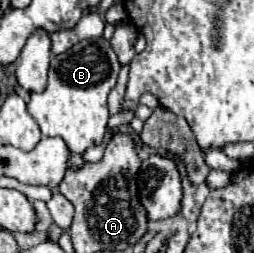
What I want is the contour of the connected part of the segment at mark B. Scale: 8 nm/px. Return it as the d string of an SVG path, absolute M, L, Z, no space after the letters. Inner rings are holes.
M105 38L83 40L71 50L53 56L47 88L41 94L31 94L27 104L29 114L37 120L43 136L61 136L69 150L77 154L85 152L89 146L101 144L109 122L107 96L117 84L119 68L117 54Z

